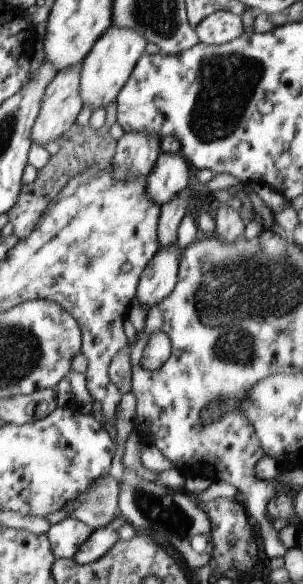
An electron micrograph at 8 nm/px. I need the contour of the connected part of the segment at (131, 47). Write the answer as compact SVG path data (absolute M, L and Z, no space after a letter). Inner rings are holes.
M110 26L110 29L94 43L92 51L82 61L80 71L80 97L84 106L90 107L90 111L96 111L100 107L107 107L117 101L120 90L130 77L136 62L146 52L148 41L134 29L120 29Z

